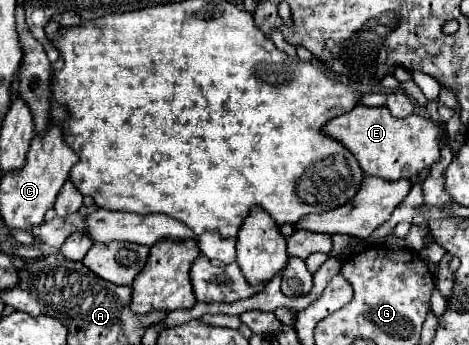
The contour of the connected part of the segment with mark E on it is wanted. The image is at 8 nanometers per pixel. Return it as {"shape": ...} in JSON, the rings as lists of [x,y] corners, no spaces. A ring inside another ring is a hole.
{"shape":[[[357,106],[351,112],[345,112],[333,120],[329,120],[325,124],[325,132],[329,136],[333,136],[335,140],[343,140],[343,144],[357,154],[357,160],[361,164],[361,168],[365,170],[367,176],[379,176],[383,180],[411,180],[417,178],[423,170],[429,170],[435,162],[441,160],[441,144],[447,138],[445,130],[441,128],[439,122],[431,120],[431,118],[423,118],[417,114],[411,114],[407,118],[395,118],[387,106],[381,108],[369,108],[369,106]]]}

